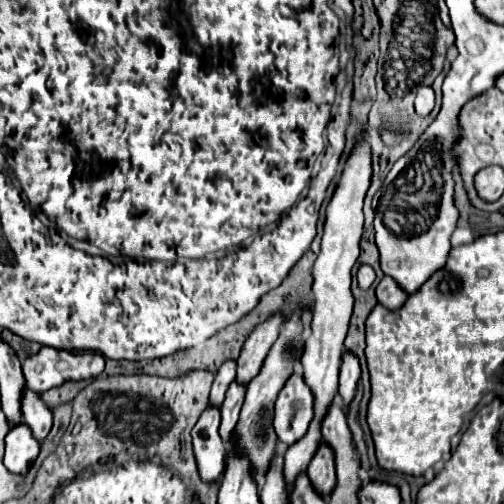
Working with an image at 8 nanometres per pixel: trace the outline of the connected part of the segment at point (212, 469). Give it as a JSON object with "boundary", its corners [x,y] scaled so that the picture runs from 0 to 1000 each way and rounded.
{"boundary":[[[409,812],[381,851],[385,907],[393,919],[393,938],[405,958],[437,954],[448,923],[448,887],[433,863],[437,815]]]}

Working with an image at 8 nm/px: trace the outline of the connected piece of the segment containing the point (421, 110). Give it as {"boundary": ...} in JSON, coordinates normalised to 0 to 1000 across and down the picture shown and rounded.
{"boundary":[[[833,173],[825,188],[825,224],[849,228],[861,216],[861,181],[857,173]]]}

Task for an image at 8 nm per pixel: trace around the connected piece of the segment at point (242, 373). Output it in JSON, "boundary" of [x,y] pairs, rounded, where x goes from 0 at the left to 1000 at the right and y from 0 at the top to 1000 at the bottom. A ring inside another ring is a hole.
{"boundary":[[[548,621],[496,661],[472,708],[468,756],[476,756],[476,764],[492,764],[516,740],[524,712],[532,708],[540,685],[548,681],[548,669],[556,665],[556,649],[560,649],[560,629]]]}

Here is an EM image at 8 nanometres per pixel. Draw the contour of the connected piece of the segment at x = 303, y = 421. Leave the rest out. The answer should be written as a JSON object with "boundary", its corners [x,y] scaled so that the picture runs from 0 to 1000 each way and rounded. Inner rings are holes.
{"boundary":[[[587,724],[587,736],[567,756],[556,788],[548,792],[548,823],[544,823],[544,851],[556,875],[575,883],[591,875],[611,839],[619,835],[619,780],[599,752],[599,732]]]}

